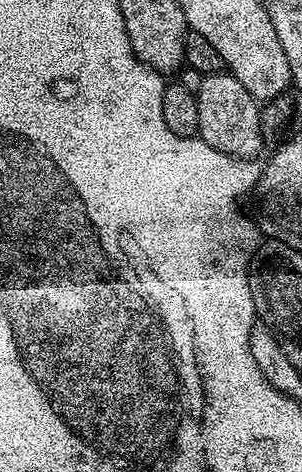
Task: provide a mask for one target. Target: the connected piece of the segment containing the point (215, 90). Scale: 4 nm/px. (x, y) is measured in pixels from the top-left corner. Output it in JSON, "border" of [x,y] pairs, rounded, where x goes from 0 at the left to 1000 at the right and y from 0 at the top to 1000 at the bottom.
{"border":[[[725,150],[709,161],[675,163],[649,199],[659,225],[652,288],[662,297],[788,339],[834,339],[868,328],[858,214],[825,197],[818,182],[805,182],[805,174],[791,174],[791,165],[762,161],[755,150]]]}

